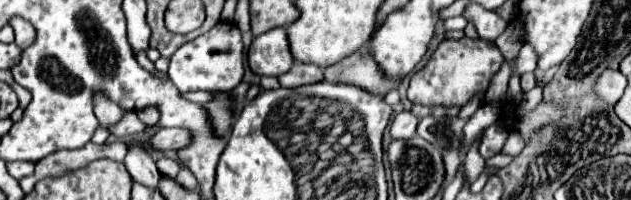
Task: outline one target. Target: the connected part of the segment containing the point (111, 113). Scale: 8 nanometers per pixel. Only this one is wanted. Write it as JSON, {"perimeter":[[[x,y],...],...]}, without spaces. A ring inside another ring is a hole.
{"perimeter":[[[95,93],[93,103],[95,103],[95,115],[99,119],[101,127],[109,127],[123,117],[123,109],[117,103],[113,103],[111,99],[107,99],[103,93]]]}

